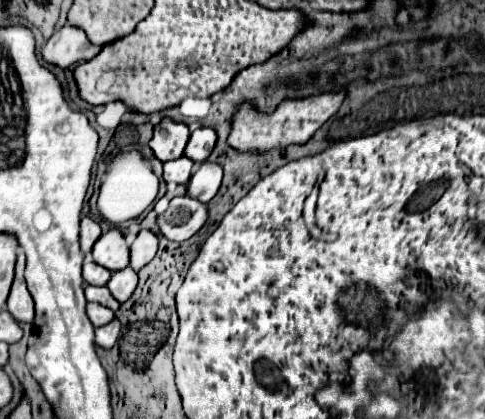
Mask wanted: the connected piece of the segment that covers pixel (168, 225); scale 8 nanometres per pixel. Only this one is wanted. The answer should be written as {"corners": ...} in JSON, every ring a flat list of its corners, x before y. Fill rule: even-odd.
{"corners":[[187,195,173,197,165,213,157,215,159,231,171,241,185,241,193,237,207,219,207,205]]}

